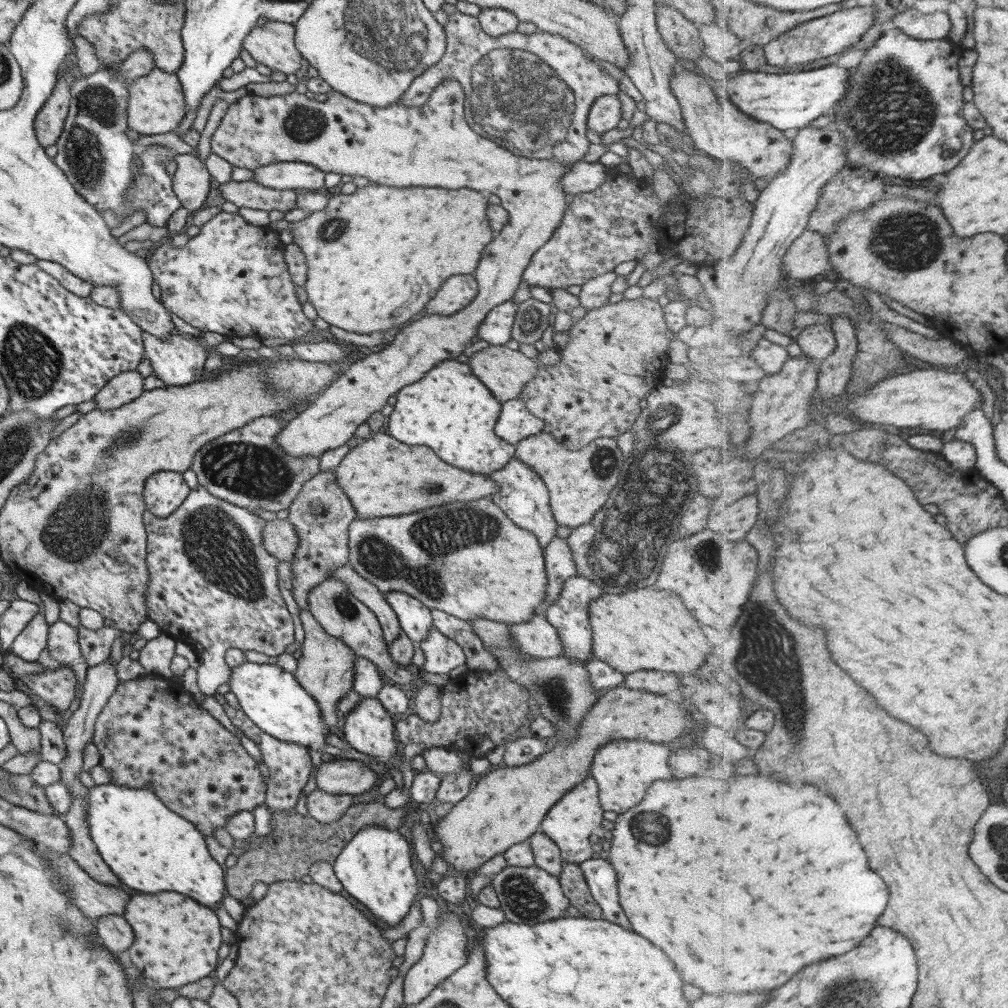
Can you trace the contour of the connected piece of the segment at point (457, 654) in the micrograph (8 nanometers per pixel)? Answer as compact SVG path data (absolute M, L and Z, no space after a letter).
M429 628L427 638L416 645L425 657L421 670L429 674L448 674L449 670L465 664L462 649L453 640L442 636L437 628Z

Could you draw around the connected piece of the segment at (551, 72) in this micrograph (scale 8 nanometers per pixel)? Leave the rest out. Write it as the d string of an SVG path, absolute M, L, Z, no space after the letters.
M456 10L447 16L447 22L442 27L446 46L441 58L419 76L415 76L397 104L419 108L426 103L439 82L455 79L464 91L464 120L481 137L489 138L521 157L544 159L561 165L573 165L580 161L589 146L585 132L586 116L591 104L598 97L620 92L617 81L607 71L587 58L577 44L565 40L559 34L543 31L519 34L515 30L489 36L480 27L478 17L461 14Z

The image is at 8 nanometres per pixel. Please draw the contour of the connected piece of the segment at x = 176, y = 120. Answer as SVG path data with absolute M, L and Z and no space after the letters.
M153 67L145 76L129 83L126 98L126 124L128 130L144 136L163 134L175 130L183 119L184 99L181 84L175 73L167 74Z

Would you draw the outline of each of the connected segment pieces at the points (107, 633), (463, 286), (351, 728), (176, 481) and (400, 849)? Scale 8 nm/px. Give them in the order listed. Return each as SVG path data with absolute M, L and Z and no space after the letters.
M81 626L75 627L79 649L87 666L103 662L110 656L111 644L115 640L115 628L101 627L89 630Z
M472 274L447 278L435 296L423 306L426 314L450 315L462 310L476 296L477 283Z
M363 696L358 700L358 706L345 715L343 741L357 752L376 758L381 764L397 766L401 757L400 746L394 735L394 723L390 718L391 716L382 708L376 697Z
M157 471L144 480L142 498L151 514L165 518L183 502L189 491L181 473Z
M365 826L348 840L332 862L333 872L343 890L361 902L361 906L365 906L365 910L385 928L395 928L407 916L414 896L420 890L412 869L409 848L414 848L413 838L404 838L397 829Z

